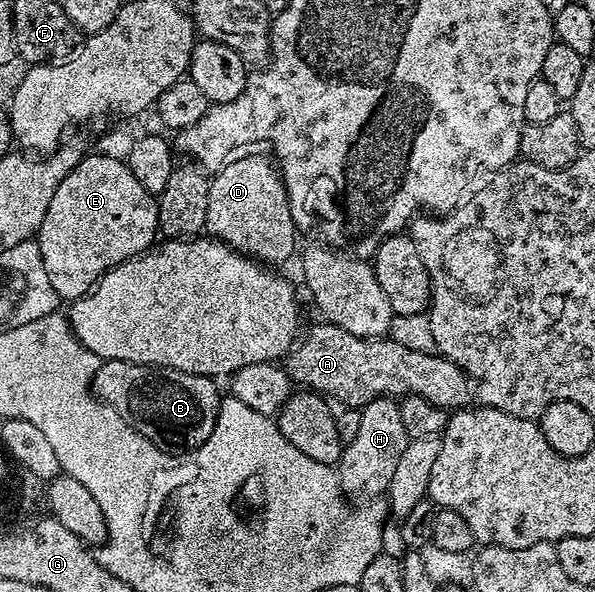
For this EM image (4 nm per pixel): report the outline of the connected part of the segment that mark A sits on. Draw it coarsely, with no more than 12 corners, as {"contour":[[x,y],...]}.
{"contour":[[318,321],[285,355],[298,387],[347,408],[414,394],[468,407],[454,362]]}

